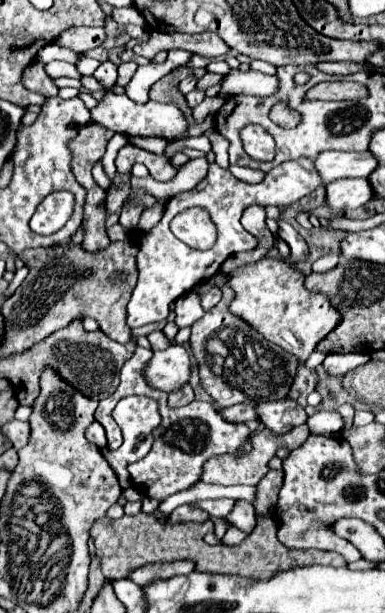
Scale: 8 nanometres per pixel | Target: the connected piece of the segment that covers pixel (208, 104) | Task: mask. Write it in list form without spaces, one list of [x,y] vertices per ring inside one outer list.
[[[217,95],[217,97],[205,97],[203,103],[199,105],[199,109],[193,111],[193,119],[195,119],[195,123],[201,123],[207,115],[211,115],[213,111],[217,111],[221,105],[223,105],[223,101],[221,101],[219,95]]]

